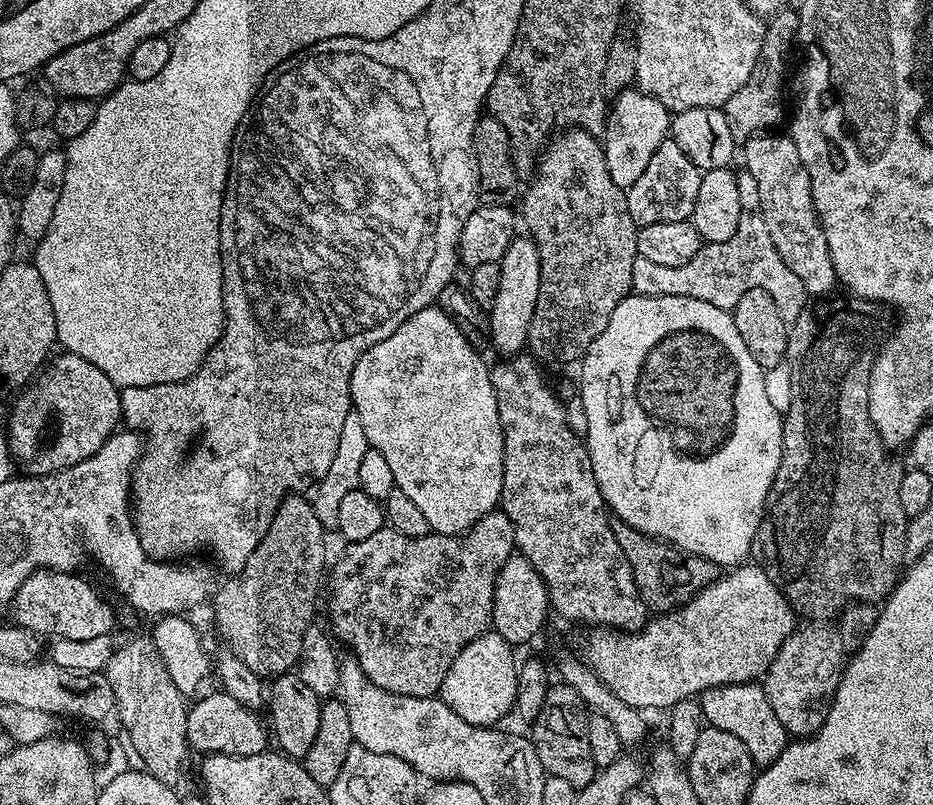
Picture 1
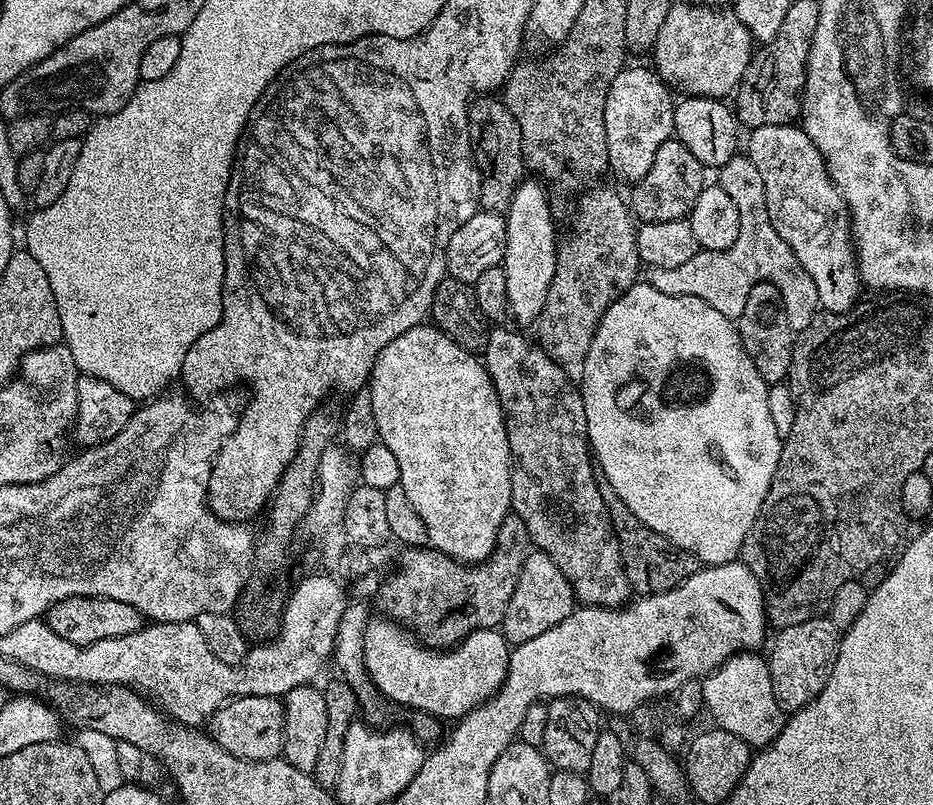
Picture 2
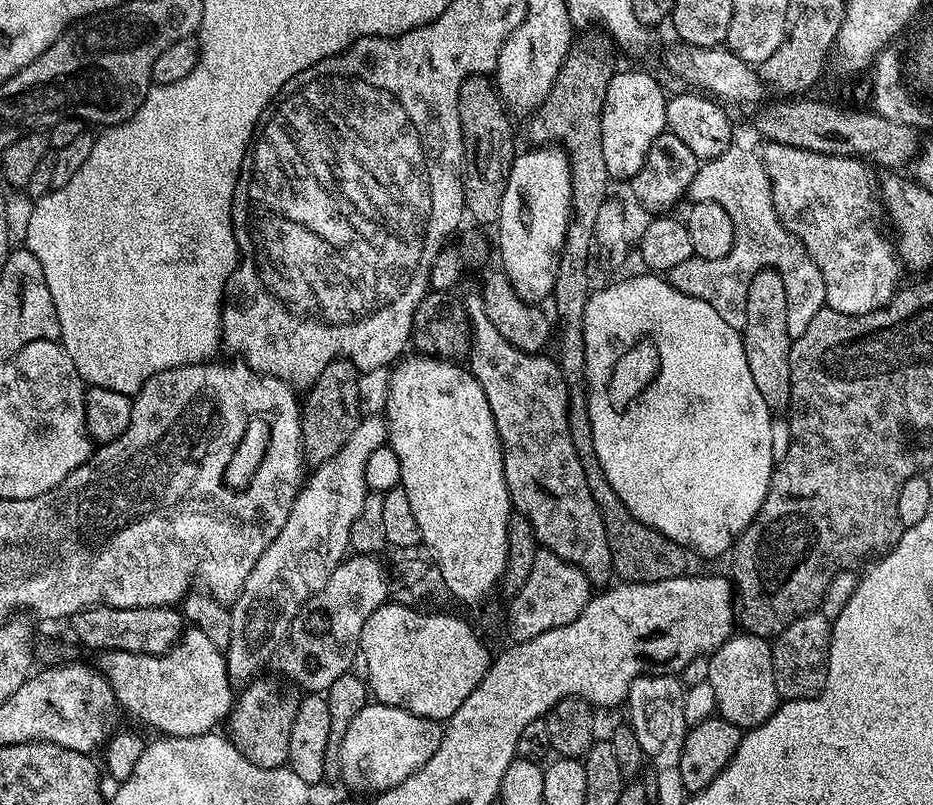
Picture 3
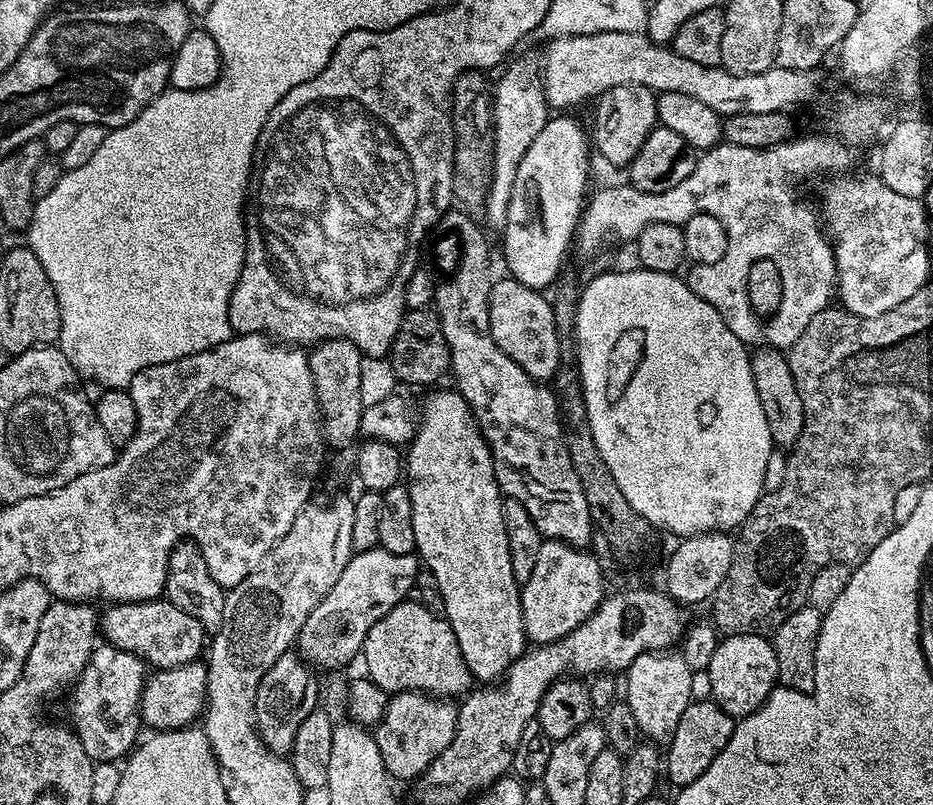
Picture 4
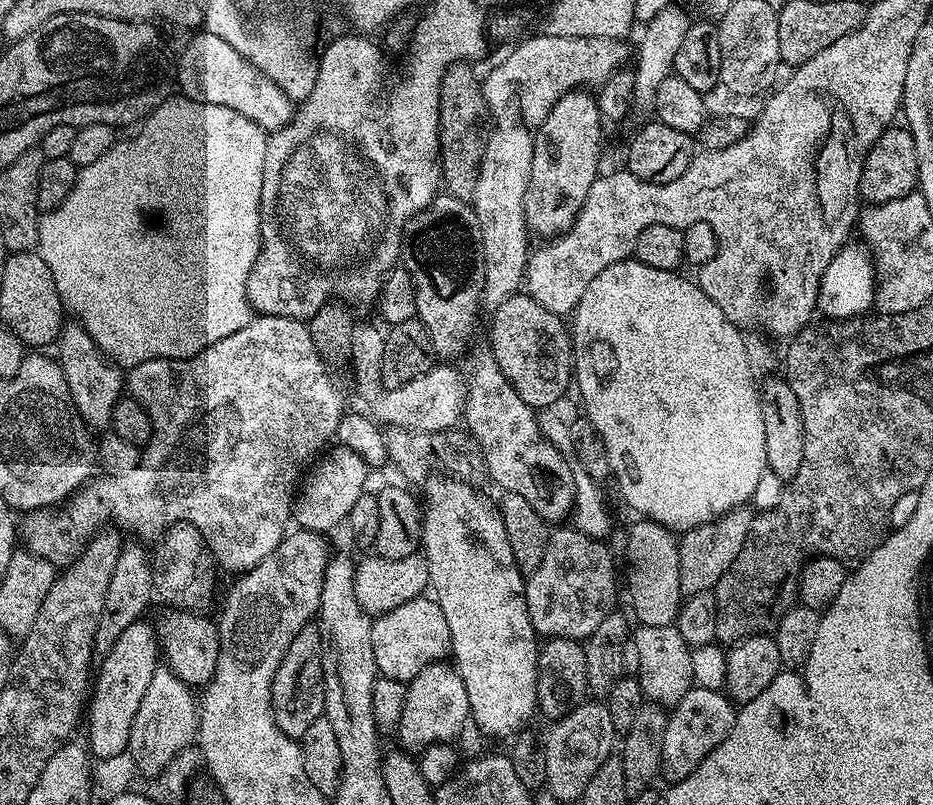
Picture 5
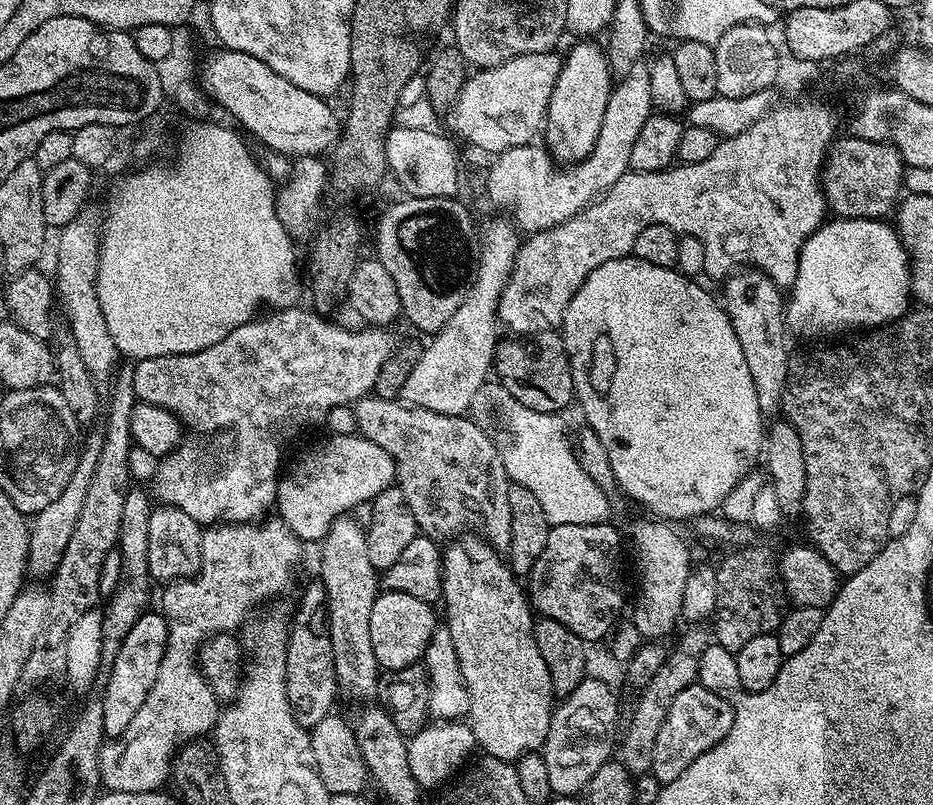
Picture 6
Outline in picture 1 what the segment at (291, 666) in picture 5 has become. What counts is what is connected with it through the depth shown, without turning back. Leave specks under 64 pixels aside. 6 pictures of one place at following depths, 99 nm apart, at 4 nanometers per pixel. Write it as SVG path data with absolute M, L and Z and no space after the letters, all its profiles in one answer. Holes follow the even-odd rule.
M217 690L209 696L201 695L188 710L188 746L193 753L222 756L249 756L265 751L270 744L270 732L253 709L242 706L229 692Z

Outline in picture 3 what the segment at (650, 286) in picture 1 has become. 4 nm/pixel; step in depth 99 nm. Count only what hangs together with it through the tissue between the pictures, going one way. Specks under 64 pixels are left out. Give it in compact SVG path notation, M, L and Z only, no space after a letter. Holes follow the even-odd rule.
M733 146L713 160L705 160L694 174L694 182L688 187L687 199L692 202L709 200L718 202L726 214L734 217L736 222L736 245L726 254L726 258L702 260L693 258L674 266L666 273L668 283L673 284L682 294L710 302L718 310L726 323L737 330L746 326L746 294L754 274L764 268L772 268L782 274L786 286L786 326L793 338L800 336L810 326L810 318L818 310L826 307L826 286L822 282L822 270L810 258L802 242L778 218L772 201L770 178L764 169L764 162L755 151Z

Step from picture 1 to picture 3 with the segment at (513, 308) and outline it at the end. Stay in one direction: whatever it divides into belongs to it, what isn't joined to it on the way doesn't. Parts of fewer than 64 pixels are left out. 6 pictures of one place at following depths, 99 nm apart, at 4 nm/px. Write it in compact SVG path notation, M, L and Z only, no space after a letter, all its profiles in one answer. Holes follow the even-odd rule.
M532 146L529 152L521 151L512 161L510 178L506 182L506 194L502 194L500 231L500 260L502 271L508 277L514 294L531 304L547 301L554 290L558 274L558 262L564 249L568 215L572 213L572 175L568 156L559 146Z

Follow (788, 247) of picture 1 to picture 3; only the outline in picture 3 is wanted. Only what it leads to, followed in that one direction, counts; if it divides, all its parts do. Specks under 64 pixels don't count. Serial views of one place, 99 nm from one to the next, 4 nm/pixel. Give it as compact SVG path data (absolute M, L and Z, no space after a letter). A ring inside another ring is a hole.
M785 144L763 145L758 155L764 162L764 169L770 178L772 187L772 201L774 210L790 230L802 242L802 246L814 258L818 270L822 270L822 282L826 286L825 305L838 314L870 314L884 304L889 304L901 287L900 268L902 261L897 253L895 243L884 237L880 229L880 216L882 220L882 204L878 199L878 180L872 177L863 159L855 156L831 156L818 154L798 146Z

